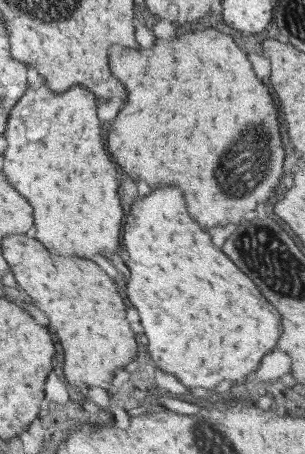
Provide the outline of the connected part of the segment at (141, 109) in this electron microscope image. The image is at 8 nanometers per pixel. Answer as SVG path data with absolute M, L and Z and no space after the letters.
M202 29L172 41L158 39L154 49L128 49L116 45L110 47L110 69L126 85L130 95L108 135L108 151L126 175L136 181L146 181L152 189L178 185L184 193L188 213L192 213L194 221L204 229L240 223L248 211L254 211L260 203L272 199L284 173L284 151L278 135L278 107L268 93L270 89L254 75L248 57L228 35L216 29Z

